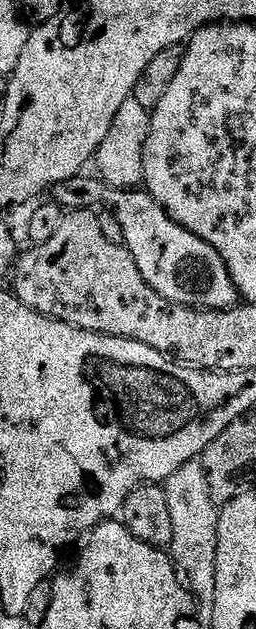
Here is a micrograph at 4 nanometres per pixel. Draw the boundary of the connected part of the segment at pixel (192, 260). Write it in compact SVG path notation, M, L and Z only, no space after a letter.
M82 173L55 184L47 197L67 211L93 211L111 203L121 227L122 242L133 255L142 277L167 301L205 309L230 309L238 304L238 289L221 255L211 244L181 227L146 190L112 189L102 178Z

